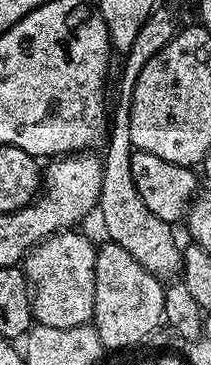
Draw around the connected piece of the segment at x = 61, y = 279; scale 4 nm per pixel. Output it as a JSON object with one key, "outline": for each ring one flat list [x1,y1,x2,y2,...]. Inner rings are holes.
{"outline":[[79,232,51,234,49,238,31,248,24,259,26,278,30,281,30,293,34,304,34,322,48,328,76,328,85,326,94,317,96,304,96,256,95,243,90,243]]}

